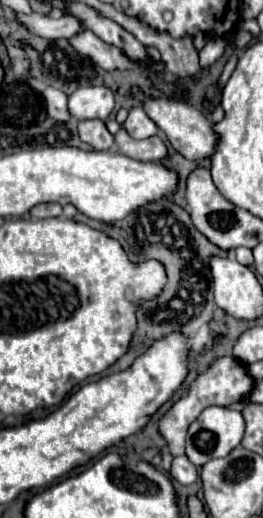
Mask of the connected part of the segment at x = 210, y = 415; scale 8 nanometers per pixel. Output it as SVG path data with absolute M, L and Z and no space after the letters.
M208 407L190 425L186 437L186 457L202 467L210 459L228 457L242 443L246 421L240 411L228 407Z

